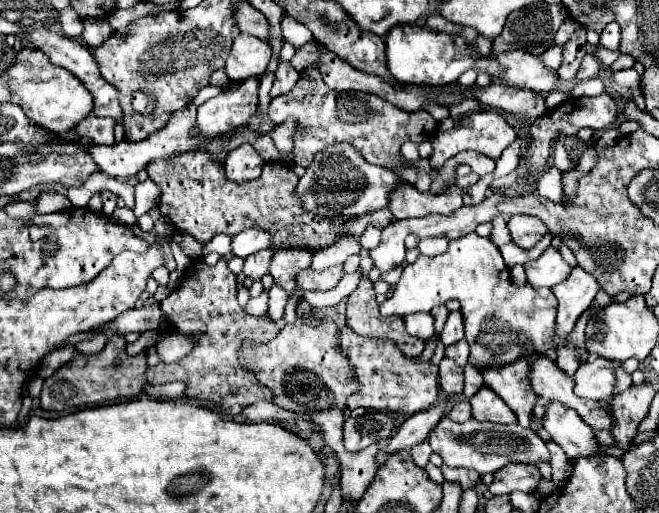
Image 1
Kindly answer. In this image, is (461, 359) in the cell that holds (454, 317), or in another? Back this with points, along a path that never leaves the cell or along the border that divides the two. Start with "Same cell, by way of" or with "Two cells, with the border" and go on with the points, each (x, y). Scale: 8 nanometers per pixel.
Two cells, with the border (446, 347), (456, 344), (458, 341), (464, 339)

